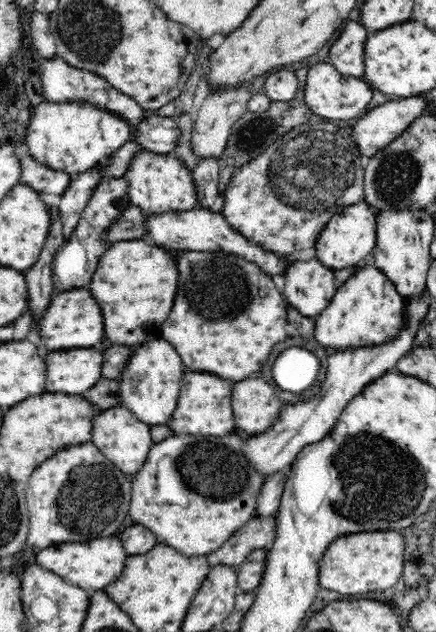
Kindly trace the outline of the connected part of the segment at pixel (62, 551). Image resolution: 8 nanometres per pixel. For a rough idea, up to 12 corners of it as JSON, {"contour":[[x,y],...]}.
{"contour":[[118,538],[36,550],[36,565],[102,590],[128,554]]}

